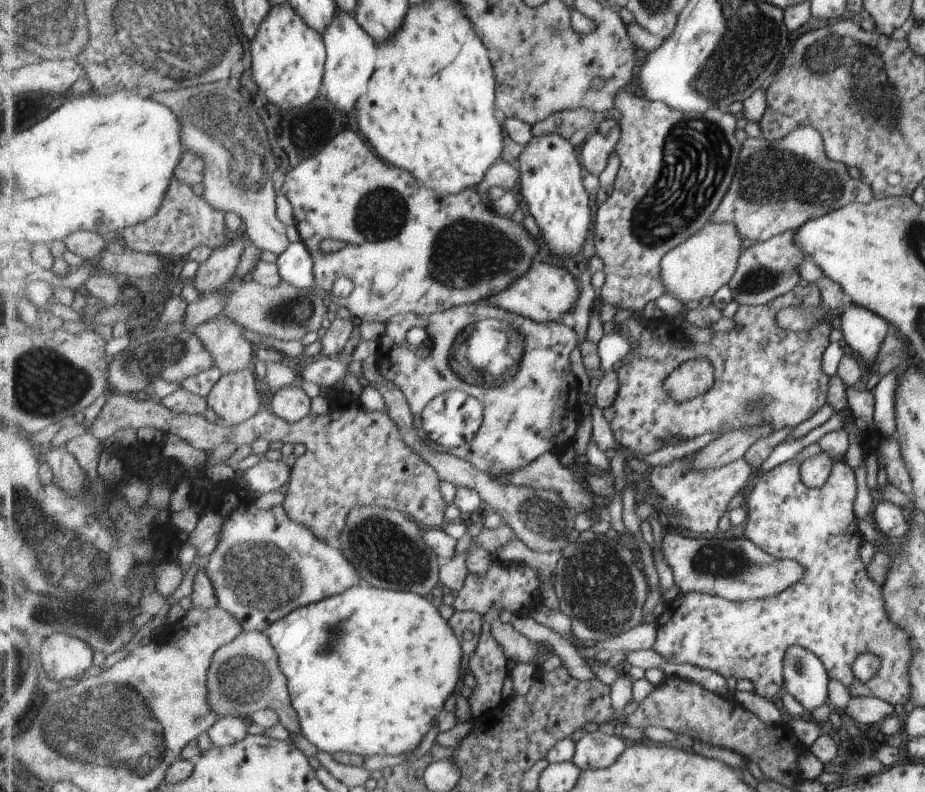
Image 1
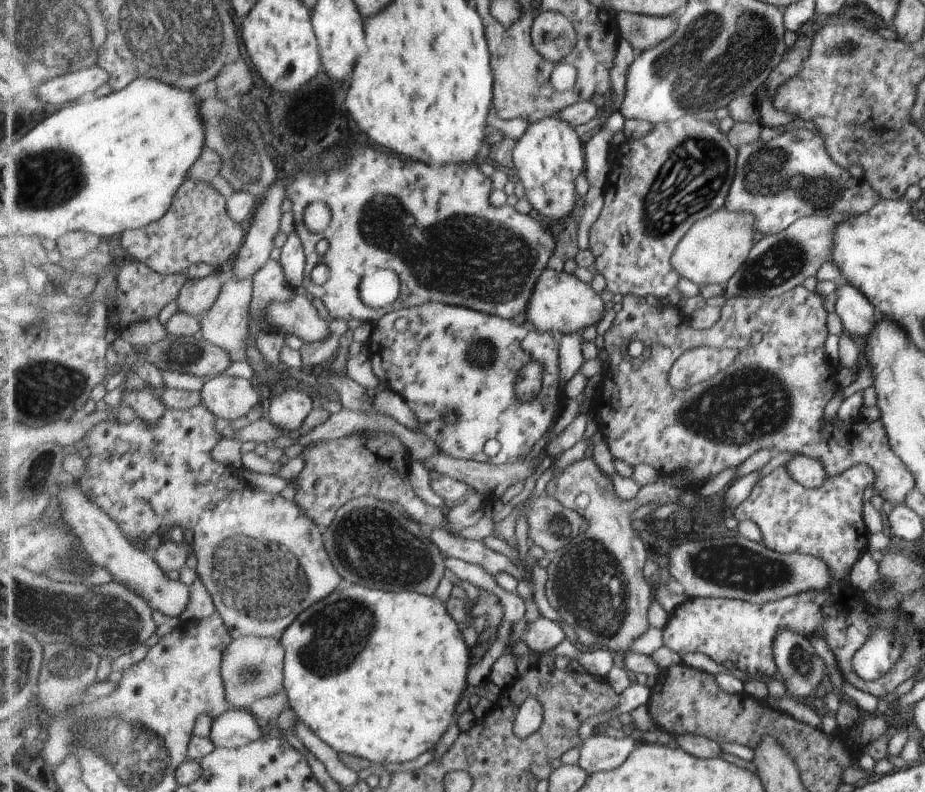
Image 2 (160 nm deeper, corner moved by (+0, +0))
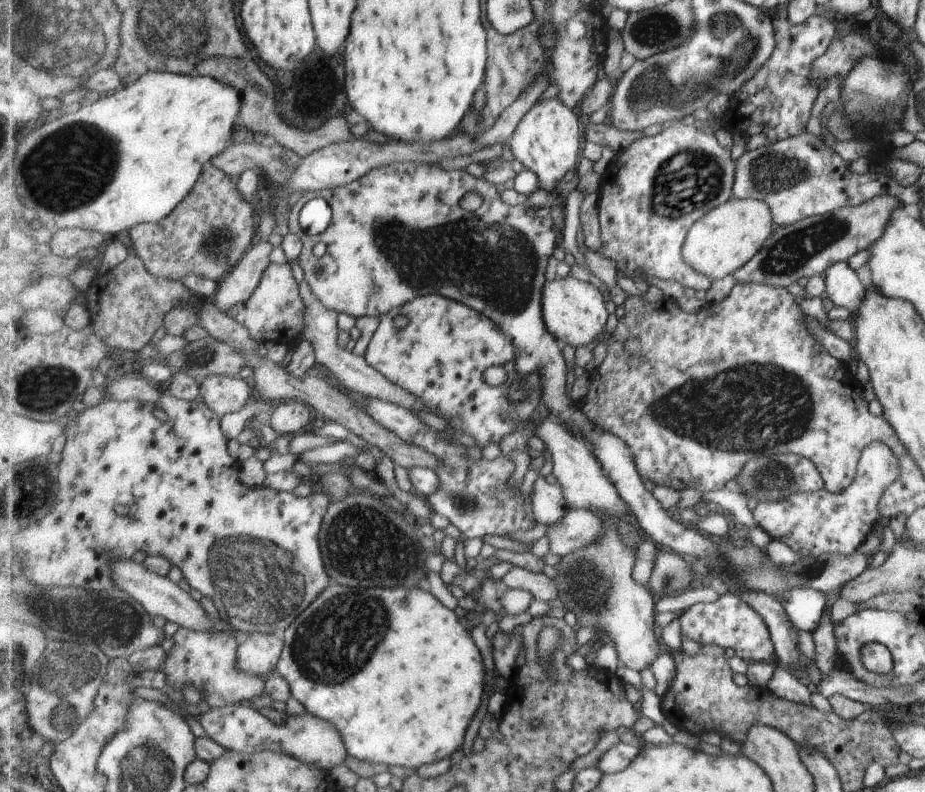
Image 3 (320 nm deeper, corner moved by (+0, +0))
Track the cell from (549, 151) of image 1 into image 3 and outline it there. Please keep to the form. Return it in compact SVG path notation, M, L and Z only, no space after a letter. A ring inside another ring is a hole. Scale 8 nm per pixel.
M549 98L540 100L521 120L513 134L510 148L514 159L521 162L524 169L537 174L540 187L550 192L569 171L579 167L583 130L577 114L565 106L561 100Z

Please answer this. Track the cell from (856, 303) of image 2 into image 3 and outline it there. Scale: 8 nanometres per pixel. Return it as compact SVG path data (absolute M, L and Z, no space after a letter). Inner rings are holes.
M846 261L835 262L823 273L823 280L833 306L845 308L852 315L866 294L856 272L847 266Z

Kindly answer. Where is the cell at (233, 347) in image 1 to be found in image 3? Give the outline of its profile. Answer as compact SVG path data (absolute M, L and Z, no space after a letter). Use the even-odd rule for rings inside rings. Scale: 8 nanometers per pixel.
M256 241L234 270L219 284L217 294L213 299L215 308L229 315L237 306L247 302L259 287L265 270L272 264L271 252L273 252L271 242Z

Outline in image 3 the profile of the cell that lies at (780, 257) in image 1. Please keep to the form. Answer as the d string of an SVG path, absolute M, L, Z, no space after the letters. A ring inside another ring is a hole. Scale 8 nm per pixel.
M885 194L867 200L863 205L841 208L822 216L807 217L793 225L775 227L760 251L731 275L739 284L757 282L771 288L787 288L794 282L802 283L823 275L835 262L845 261L877 240L885 230L889 214L900 207L899 200Z

